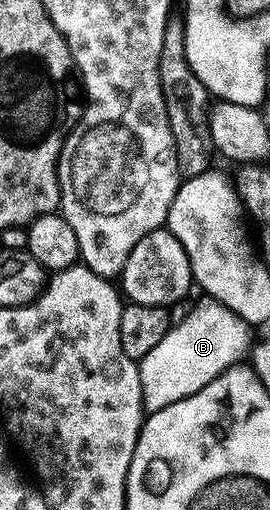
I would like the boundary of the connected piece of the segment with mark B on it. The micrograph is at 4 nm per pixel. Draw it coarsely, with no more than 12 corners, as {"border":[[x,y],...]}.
{"border":[[195,304],[138,361],[142,403],[191,397],[251,352],[251,326]]}

